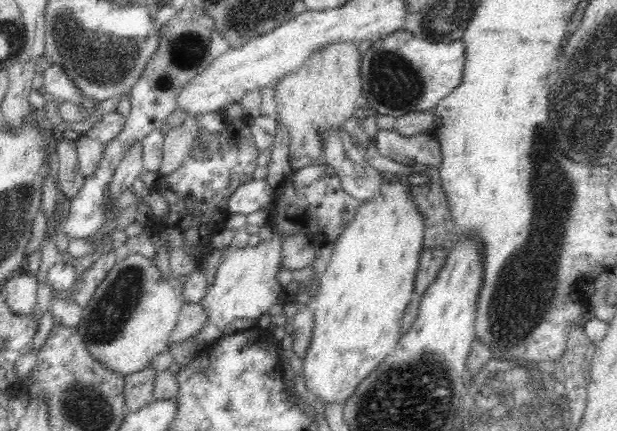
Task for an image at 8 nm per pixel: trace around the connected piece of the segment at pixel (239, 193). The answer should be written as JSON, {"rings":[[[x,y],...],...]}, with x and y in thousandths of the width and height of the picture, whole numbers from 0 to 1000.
{"rings":[[[408,413],[392,422],[370,459],[370,494],[402,499],[436,473],[438,455],[446,441],[433,429],[429,415]]]}

